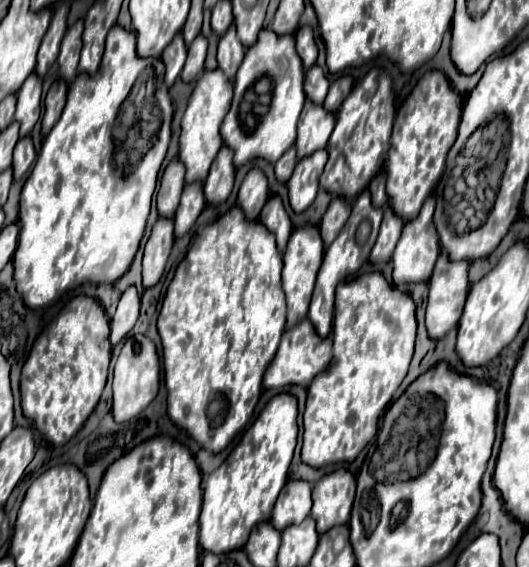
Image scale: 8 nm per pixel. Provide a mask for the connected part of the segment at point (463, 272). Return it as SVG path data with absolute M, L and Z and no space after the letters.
M441 252L441 256L435 264L433 276L429 280L429 304L427 304L427 332L429 332L429 338L441 340L451 328L457 326L457 322L463 314L467 292L469 292L467 270L469 270L469 262L451 262L447 258L447 254Z

